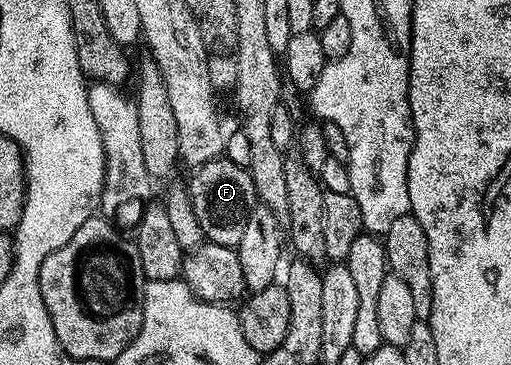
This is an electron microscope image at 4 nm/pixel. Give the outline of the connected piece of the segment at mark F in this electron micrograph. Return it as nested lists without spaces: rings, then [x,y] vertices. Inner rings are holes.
[[[218,158],[211,162],[203,162],[188,173],[187,187],[191,206],[199,226],[203,226],[203,234],[210,244],[222,244],[228,248],[236,248],[243,238],[243,229],[247,227],[247,218],[258,203],[257,191],[249,177],[248,167],[240,168],[235,162],[226,158]]]

